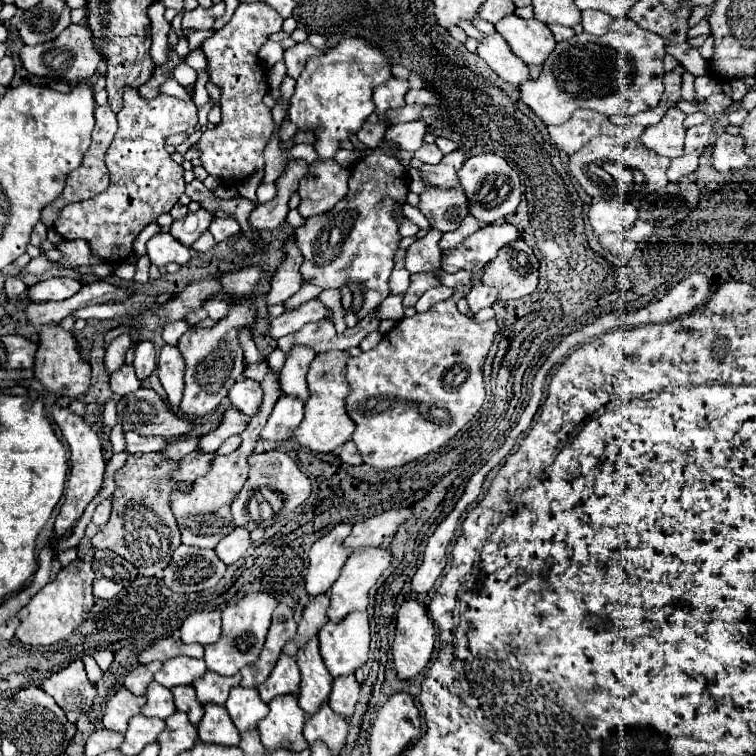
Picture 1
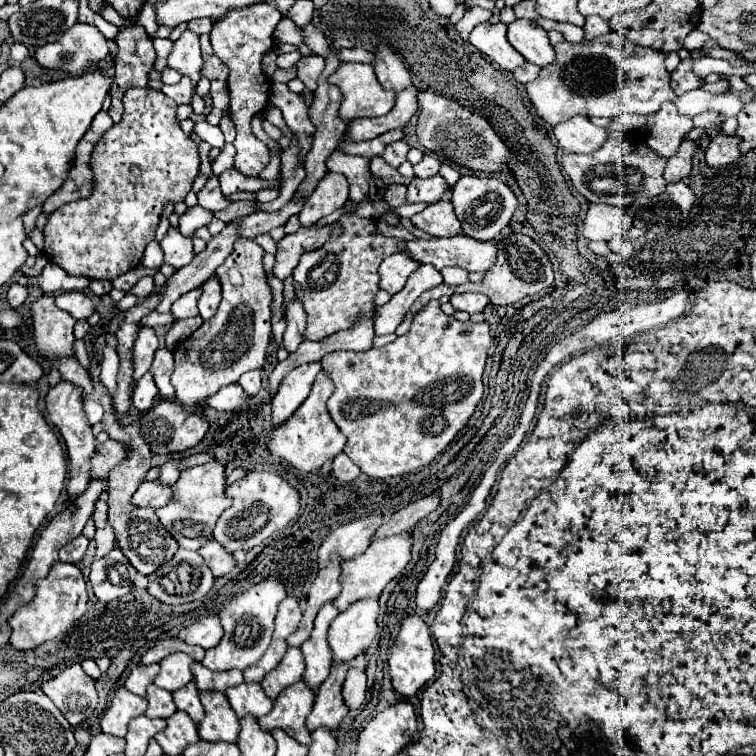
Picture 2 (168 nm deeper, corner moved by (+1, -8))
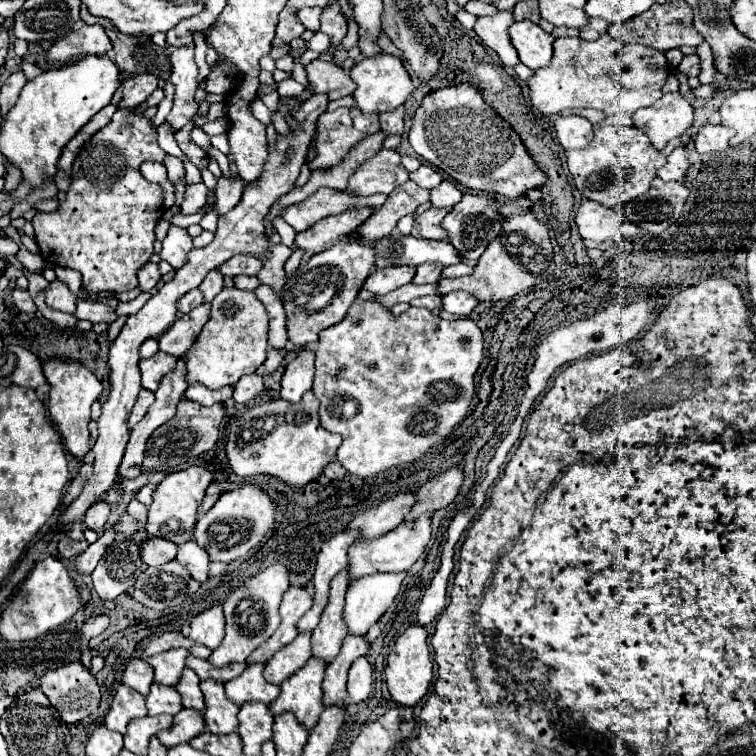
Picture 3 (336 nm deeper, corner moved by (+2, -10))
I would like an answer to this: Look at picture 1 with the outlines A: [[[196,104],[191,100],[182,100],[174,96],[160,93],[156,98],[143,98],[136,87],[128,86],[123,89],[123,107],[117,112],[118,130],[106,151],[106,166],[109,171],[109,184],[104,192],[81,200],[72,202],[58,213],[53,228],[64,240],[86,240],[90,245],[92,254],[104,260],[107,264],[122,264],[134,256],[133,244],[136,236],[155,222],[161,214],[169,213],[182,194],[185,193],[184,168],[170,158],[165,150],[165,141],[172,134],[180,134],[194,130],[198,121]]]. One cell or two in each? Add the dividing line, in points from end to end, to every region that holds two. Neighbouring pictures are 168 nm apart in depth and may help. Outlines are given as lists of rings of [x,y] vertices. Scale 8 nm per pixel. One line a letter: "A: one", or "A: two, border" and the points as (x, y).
A: one

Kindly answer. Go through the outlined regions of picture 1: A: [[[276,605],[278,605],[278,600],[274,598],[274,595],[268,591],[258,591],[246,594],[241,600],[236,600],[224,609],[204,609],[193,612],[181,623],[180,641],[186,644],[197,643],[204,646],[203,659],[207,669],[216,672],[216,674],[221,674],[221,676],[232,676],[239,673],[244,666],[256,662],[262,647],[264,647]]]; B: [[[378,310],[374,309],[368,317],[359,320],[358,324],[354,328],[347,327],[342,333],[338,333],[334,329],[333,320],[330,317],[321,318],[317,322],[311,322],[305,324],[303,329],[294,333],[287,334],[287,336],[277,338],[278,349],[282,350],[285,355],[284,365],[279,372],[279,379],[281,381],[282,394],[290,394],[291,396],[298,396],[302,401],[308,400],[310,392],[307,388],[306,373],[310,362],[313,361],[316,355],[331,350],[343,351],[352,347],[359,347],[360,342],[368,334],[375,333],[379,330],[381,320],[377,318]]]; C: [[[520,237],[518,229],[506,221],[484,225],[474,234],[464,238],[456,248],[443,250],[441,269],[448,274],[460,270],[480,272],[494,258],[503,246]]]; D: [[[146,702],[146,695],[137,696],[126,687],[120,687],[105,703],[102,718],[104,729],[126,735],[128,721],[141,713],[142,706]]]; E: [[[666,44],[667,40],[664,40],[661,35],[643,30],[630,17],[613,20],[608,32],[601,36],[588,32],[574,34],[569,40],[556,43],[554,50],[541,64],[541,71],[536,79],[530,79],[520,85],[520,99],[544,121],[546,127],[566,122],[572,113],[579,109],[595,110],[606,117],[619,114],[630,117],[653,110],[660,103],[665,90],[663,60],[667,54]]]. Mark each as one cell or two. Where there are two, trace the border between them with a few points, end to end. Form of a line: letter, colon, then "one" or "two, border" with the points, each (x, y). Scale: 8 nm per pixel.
A: two, border (221, 609), (219, 637), (216, 641), (209, 643), (205, 647)
B: two, border (317, 354), (307, 345), (295, 344), (286, 355)
C: one
D: one
E: one

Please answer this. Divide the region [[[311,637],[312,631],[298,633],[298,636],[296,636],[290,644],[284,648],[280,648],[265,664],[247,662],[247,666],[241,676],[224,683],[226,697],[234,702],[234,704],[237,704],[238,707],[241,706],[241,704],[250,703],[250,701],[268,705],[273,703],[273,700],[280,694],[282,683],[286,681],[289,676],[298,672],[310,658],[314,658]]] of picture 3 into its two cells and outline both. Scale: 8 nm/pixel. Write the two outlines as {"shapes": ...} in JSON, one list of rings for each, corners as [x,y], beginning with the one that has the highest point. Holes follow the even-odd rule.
{"shapes":[[[[312,631],[298,633],[298,636],[290,644],[275,652],[265,662],[264,679],[272,684],[282,685],[289,676],[298,672],[310,658],[314,658],[311,637]]],[[[249,663],[241,676],[224,683],[226,697],[237,704],[244,703],[271,704],[279,696],[281,685],[272,684],[264,679],[265,664]]]]}

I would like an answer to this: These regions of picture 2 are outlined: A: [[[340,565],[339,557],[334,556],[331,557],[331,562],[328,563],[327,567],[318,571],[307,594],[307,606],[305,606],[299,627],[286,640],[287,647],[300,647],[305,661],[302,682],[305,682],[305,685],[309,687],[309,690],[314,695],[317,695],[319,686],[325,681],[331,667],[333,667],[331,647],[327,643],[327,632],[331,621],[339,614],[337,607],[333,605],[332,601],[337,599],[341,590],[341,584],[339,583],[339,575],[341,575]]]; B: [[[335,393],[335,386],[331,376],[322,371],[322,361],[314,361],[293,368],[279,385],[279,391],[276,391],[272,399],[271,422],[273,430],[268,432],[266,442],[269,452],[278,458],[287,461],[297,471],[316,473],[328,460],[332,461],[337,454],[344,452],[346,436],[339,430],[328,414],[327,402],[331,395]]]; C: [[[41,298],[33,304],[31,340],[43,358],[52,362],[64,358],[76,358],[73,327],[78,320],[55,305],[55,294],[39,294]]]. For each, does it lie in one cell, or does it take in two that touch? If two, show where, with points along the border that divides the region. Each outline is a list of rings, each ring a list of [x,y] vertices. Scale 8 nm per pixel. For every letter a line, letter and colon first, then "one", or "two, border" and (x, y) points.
A: two, border (331, 602), (327, 601), (317, 611), (312, 630), (300, 646)
B: two, border (321, 370), (312, 381), (308, 394), (294, 412), (281, 425), (274, 427)
C: one

